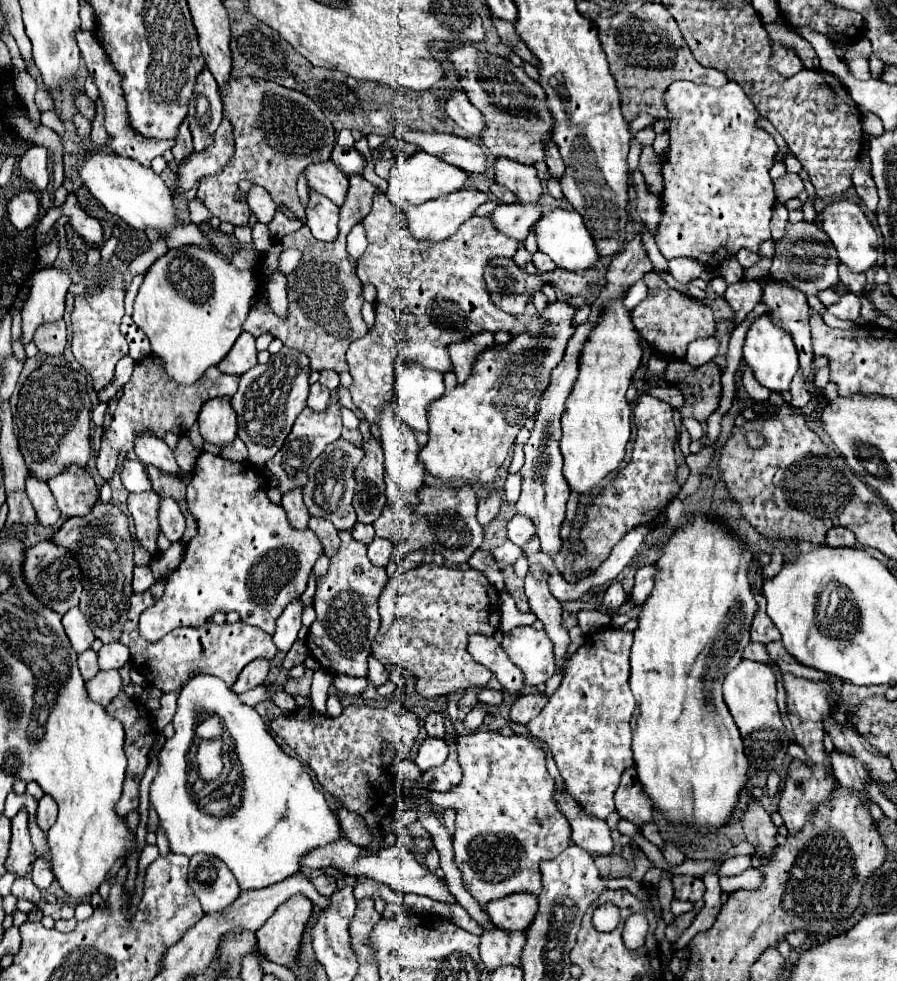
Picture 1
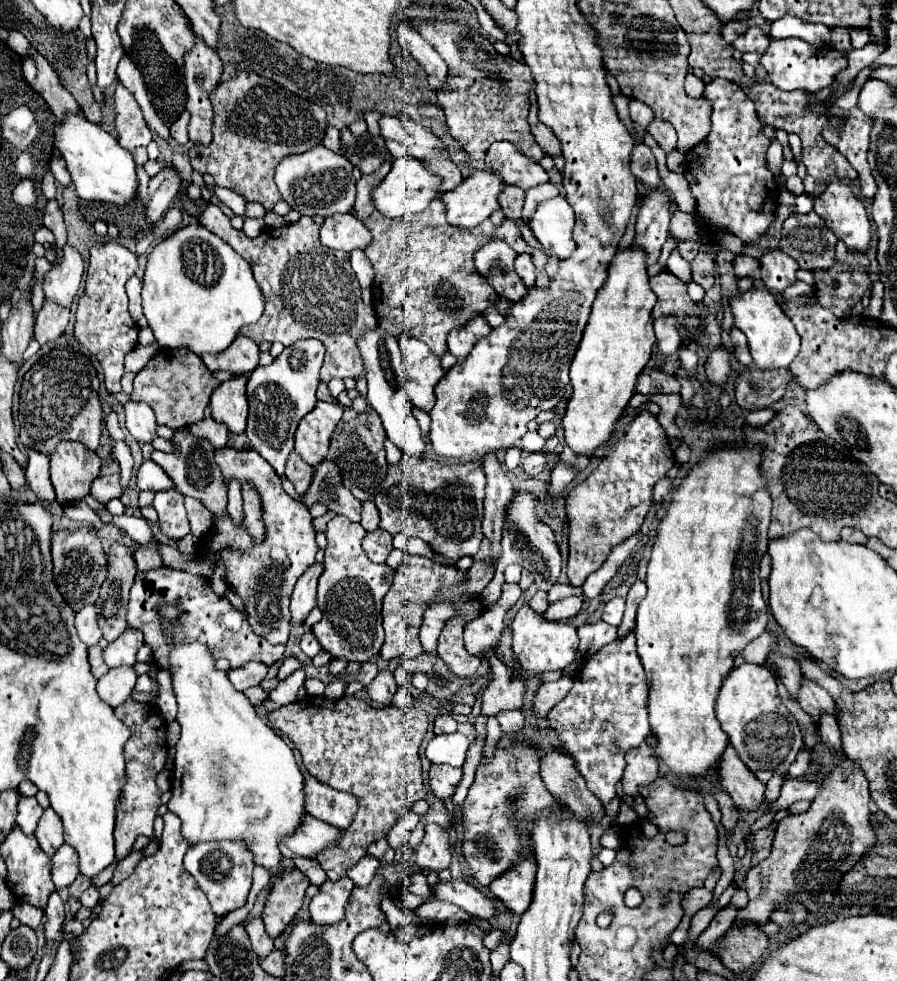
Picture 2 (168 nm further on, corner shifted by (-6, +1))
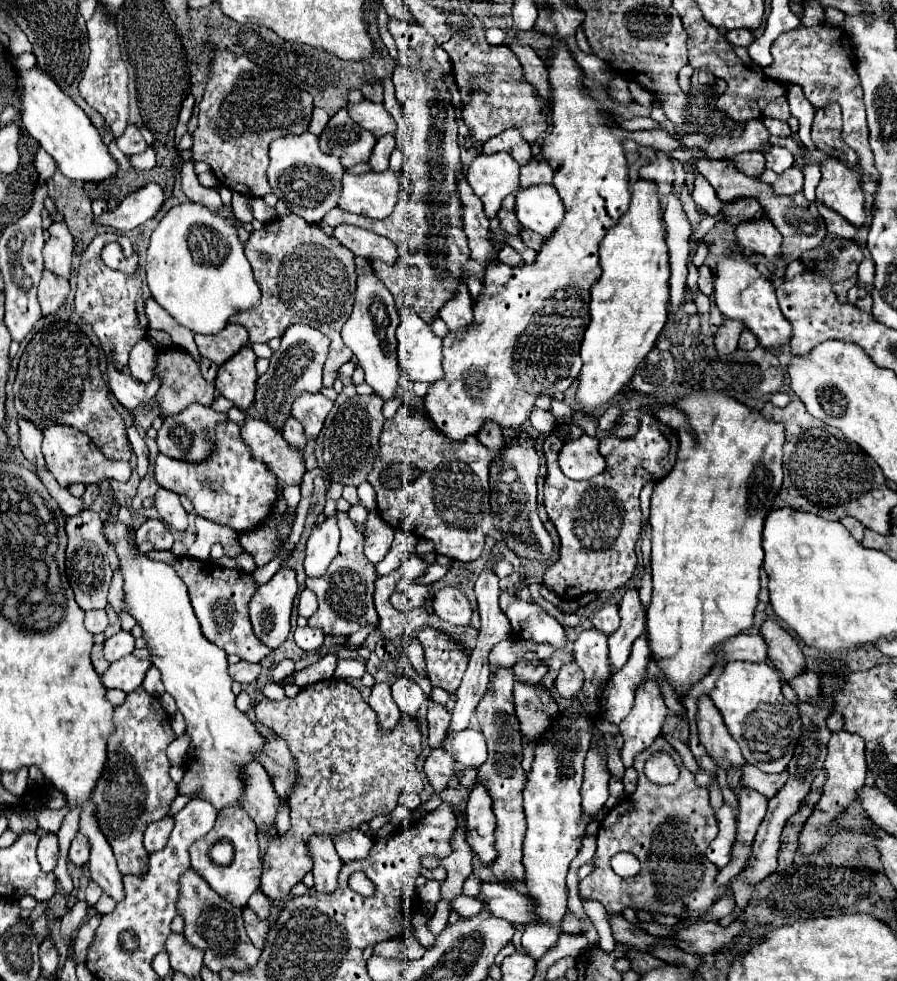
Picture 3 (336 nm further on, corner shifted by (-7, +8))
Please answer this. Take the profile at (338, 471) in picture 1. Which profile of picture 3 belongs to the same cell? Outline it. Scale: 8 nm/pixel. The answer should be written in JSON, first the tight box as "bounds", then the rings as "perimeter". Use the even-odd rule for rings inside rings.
{"bounds":[349,504,367,532],"perimeter":[[[353,504],[351,508],[349,508],[349,518],[357,524],[357,528],[363,532],[363,526],[365,526],[365,518],[367,518],[367,510],[361,506],[361,504]]]}

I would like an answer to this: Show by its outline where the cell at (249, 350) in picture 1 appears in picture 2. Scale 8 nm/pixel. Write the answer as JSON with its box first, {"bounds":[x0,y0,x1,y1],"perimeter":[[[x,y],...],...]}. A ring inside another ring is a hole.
{"bounds":[200,335,260,375],"perimeter":[[[238,335],[226,351],[214,355],[202,353],[200,359],[210,371],[222,369],[234,375],[244,375],[244,373],[252,373],[258,367],[258,355],[260,355],[258,345],[252,339]]]}

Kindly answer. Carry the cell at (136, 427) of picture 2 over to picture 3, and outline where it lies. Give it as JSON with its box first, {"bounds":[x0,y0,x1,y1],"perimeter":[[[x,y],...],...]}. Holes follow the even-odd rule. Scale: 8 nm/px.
{"bounds":[107,364,159,414],"perimeter":[[[111,364],[107,366],[107,378],[109,378],[109,386],[111,386],[113,396],[131,414],[135,414],[135,410],[143,410],[159,390],[159,378],[153,378],[149,384],[143,384],[125,372],[115,370]]]}

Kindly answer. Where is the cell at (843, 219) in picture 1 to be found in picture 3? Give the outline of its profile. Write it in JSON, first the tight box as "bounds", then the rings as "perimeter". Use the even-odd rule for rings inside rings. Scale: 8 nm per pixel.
{"bounds":[817,158,865,228],"perimeter":[[[829,158],[821,164],[821,182],[817,186],[817,200],[843,216],[855,228],[865,224],[863,190],[857,172],[847,168],[837,158]]]}

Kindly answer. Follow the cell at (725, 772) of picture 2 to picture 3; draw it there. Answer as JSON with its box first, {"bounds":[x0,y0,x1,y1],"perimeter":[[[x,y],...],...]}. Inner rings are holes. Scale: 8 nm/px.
{"bounds":[697,696,747,772],"perimeter":[[[701,696],[697,706],[699,706],[699,712],[697,712],[699,740],[705,746],[707,754],[721,770],[729,772],[731,768],[735,768],[737,772],[743,772],[743,766],[747,762],[739,750],[739,744],[731,738],[719,710],[715,710],[715,704],[711,702],[711,698]]]}

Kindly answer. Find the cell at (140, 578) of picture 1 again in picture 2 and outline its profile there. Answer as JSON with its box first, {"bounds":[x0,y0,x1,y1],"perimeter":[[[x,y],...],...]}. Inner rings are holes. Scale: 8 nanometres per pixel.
{"bounds":[134,543,162,571],"perimeter":[[[150,543],[150,545],[140,545],[140,547],[134,551],[134,559],[136,559],[136,567],[138,567],[138,571],[156,569],[156,567],[162,565],[158,547],[156,547],[154,543]]]}

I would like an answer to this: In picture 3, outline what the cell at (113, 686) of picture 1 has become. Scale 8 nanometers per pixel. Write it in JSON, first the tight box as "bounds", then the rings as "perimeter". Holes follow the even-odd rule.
{"bounds":[101,654,151,692],"perimeter":[[[133,654],[113,662],[107,672],[101,676],[107,688],[119,688],[123,692],[133,692],[141,686],[143,676],[151,664],[147,660],[139,660]]]}

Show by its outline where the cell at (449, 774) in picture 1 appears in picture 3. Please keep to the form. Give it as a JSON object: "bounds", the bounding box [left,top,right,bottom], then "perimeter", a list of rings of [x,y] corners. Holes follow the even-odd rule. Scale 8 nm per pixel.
{"bounds":[423,748,455,796],"perimeter":[[[435,748],[427,756],[423,770],[425,770],[425,766],[427,766],[427,780],[435,788],[435,794],[439,796],[439,792],[445,790],[449,780],[455,776],[455,760],[445,750]]]}

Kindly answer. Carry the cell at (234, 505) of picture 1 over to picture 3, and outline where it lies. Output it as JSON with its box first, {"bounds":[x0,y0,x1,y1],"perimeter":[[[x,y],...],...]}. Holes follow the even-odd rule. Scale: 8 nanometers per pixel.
{"bounds":[249,566,297,648],"perimeter":[[[289,566],[279,568],[279,572],[263,586],[257,588],[257,592],[253,594],[251,602],[249,602],[249,616],[251,616],[251,624],[255,630],[255,636],[269,648],[279,648],[289,632],[289,616],[291,616],[291,608],[293,608],[293,598],[297,594],[297,580],[295,580],[295,570]]]}

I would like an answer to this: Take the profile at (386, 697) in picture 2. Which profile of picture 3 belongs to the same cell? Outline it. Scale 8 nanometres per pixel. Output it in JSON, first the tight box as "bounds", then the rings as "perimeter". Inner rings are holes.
{"bounds":[369,682,401,730],"perimeter":[[[377,682],[371,688],[369,706],[377,712],[377,718],[379,718],[379,724],[383,726],[383,730],[393,728],[397,724],[397,720],[401,718],[399,706],[397,706],[397,702],[393,700],[393,694],[391,694],[389,682]]]}

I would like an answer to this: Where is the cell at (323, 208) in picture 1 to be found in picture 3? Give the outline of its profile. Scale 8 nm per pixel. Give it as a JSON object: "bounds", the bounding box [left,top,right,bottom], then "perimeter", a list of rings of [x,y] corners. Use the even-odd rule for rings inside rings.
{"bounds":[333,224,399,264],"perimeter":[[[339,224],[333,228],[333,238],[337,238],[343,246],[355,252],[355,256],[367,256],[369,260],[379,258],[387,264],[399,258],[395,254],[395,244],[391,244],[387,238],[375,232],[369,232],[365,228],[357,228],[351,224]]]}

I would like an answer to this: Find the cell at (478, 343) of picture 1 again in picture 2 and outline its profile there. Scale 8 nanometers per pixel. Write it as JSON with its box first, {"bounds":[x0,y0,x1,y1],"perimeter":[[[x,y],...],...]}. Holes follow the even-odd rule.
{"bounds":[448,317,492,357],"perimeter":[[[474,317],[474,321],[468,321],[466,325],[452,329],[448,333],[448,349],[452,355],[466,357],[470,353],[470,349],[474,347],[474,343],[478,339],[482,339],[484,335],[488,335],[492,331],[492,327],[486,323],[484,317]]]}

